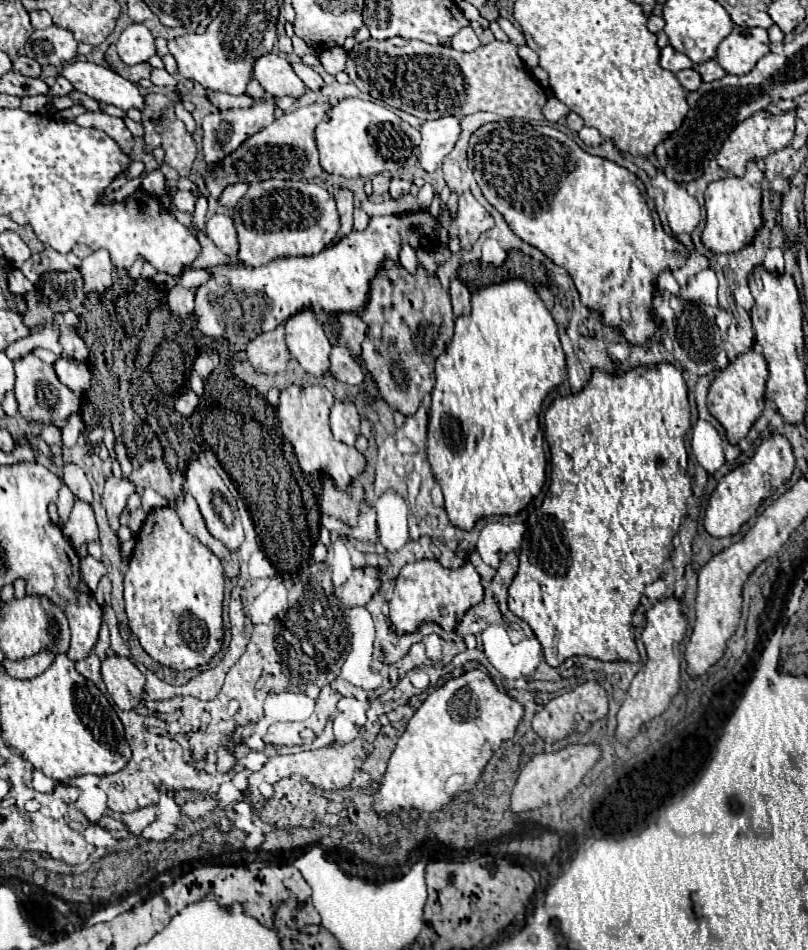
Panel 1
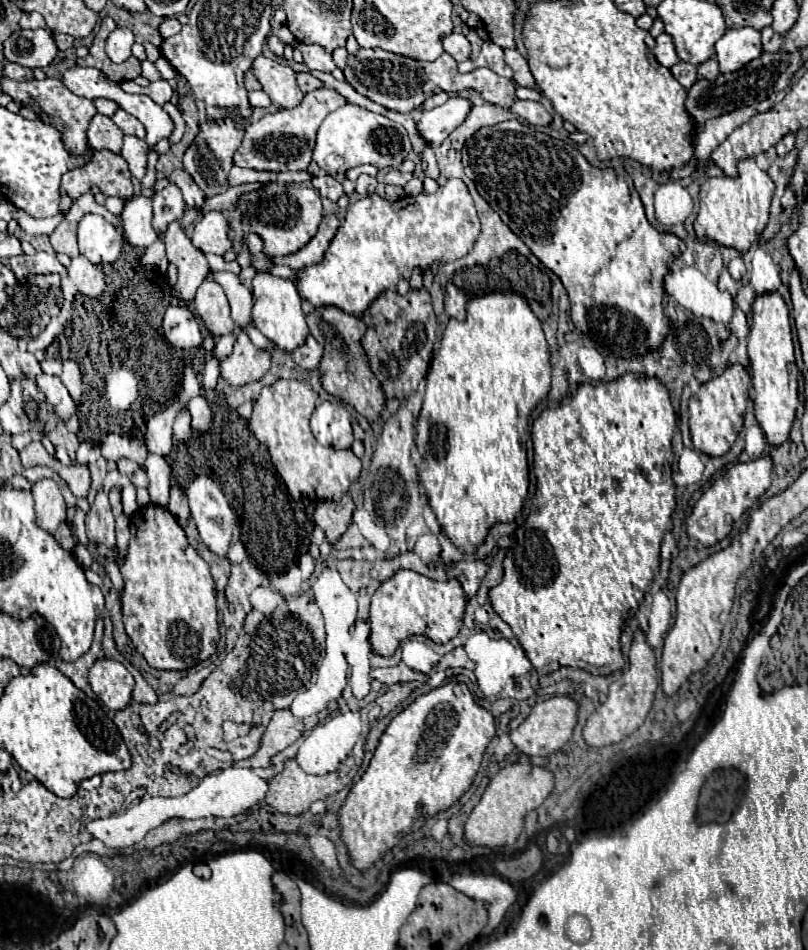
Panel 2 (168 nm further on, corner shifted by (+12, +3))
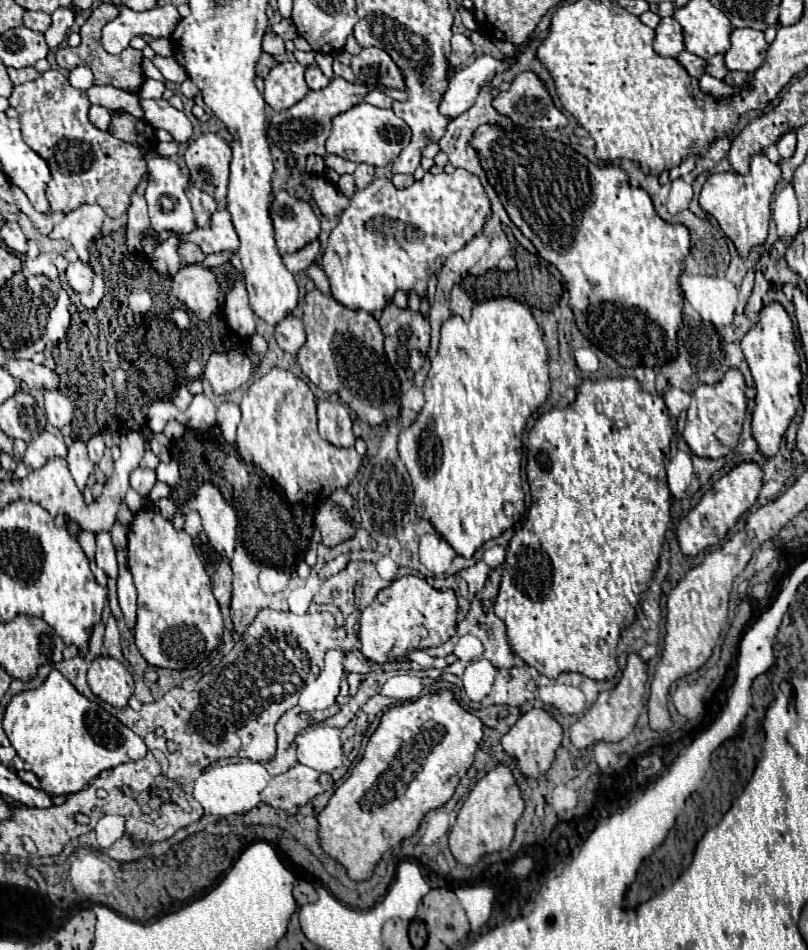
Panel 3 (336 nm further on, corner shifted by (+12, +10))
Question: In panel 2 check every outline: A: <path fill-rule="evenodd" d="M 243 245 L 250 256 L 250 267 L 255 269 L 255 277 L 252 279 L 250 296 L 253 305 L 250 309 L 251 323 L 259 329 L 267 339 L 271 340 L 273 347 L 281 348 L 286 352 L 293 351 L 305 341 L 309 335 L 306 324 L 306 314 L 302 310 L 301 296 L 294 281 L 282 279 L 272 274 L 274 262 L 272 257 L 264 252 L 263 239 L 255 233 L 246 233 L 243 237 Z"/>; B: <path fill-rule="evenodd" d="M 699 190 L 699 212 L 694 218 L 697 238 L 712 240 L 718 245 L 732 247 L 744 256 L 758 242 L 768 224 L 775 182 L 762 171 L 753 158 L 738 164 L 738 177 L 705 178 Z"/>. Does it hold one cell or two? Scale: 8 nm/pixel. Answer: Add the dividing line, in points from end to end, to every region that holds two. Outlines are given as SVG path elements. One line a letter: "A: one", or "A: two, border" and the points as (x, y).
A: one
B: one

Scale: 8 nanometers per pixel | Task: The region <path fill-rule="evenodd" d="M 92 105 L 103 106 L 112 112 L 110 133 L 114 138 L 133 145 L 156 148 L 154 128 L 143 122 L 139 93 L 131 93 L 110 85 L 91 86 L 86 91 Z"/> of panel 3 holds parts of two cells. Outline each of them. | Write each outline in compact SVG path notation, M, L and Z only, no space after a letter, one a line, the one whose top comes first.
M98 84L91 86L86 93L92 105L103 106L112 113L123 110L135 118L142 119L143 117L139 104L139 93L131 93L121 90L121 88L115 88L115 86Z
M123 110L112 113L110 133L114 138L133 145L156 148L158 140L155 139L154 131L143 119L135 118Z

